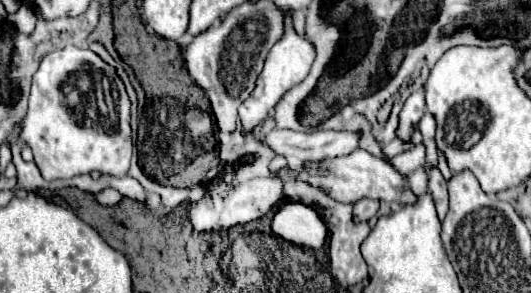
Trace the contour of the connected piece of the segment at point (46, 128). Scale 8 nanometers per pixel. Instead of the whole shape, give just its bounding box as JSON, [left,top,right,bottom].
[21,45,133,181]

